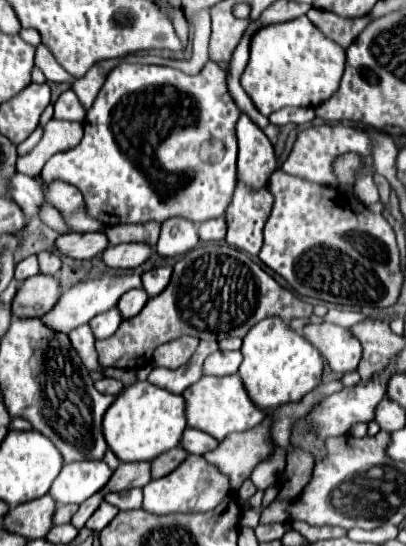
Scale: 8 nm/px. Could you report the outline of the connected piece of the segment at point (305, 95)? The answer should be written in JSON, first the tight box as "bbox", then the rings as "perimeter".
{"bbox":[242,16,344,116],"perimeter":[[[306,16],[270,24],[252,36],[250,62],[242,74],[242,88],[264,116],[270,116],[284,106],[316,108],[338,90],[344,60],[344,50],[326,38]]]}

